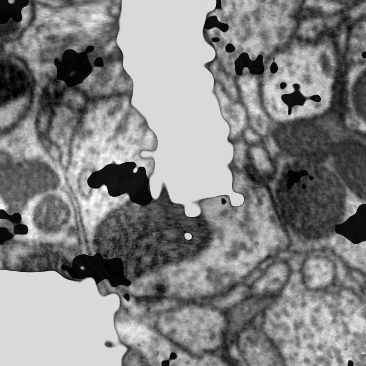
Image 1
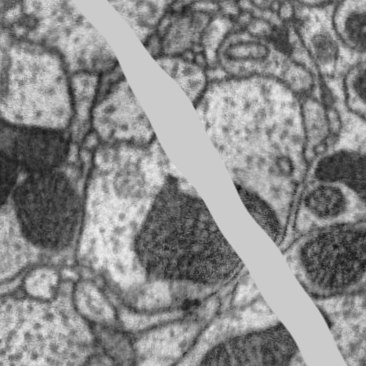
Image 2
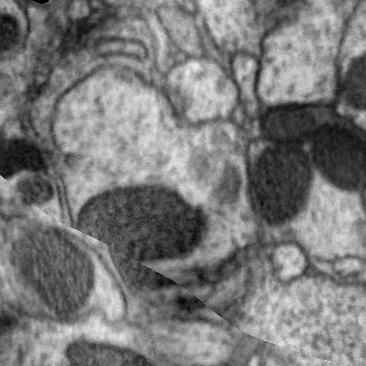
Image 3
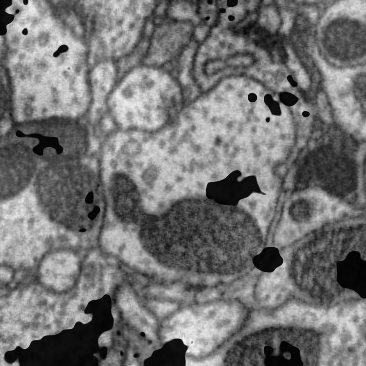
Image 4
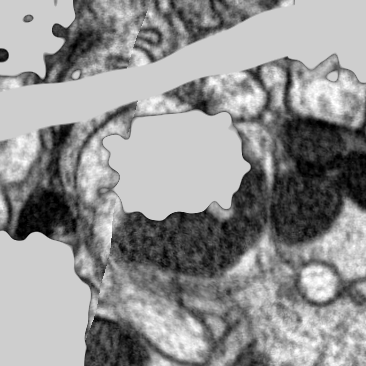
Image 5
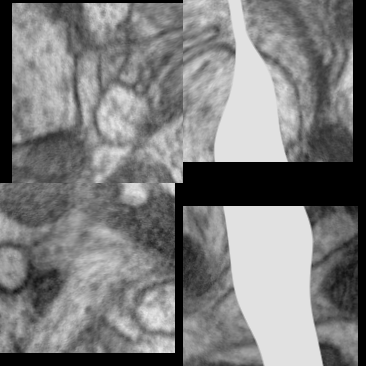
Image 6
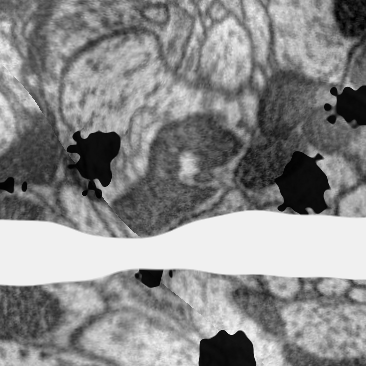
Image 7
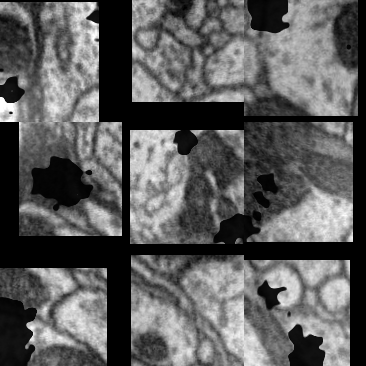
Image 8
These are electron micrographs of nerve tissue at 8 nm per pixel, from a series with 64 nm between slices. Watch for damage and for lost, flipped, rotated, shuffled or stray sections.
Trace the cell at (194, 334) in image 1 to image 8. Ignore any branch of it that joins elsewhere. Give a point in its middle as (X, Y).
(159, 333)

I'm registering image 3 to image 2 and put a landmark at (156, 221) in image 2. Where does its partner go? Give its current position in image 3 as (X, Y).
(172, 206)

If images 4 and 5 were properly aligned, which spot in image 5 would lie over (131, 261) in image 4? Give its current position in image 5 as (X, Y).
(250, 277)

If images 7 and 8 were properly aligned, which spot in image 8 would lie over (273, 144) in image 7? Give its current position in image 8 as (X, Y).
(267, 167)

